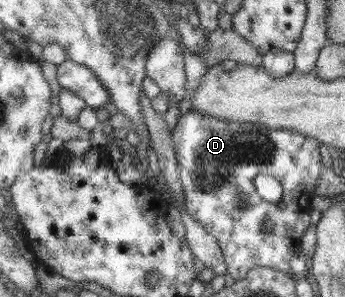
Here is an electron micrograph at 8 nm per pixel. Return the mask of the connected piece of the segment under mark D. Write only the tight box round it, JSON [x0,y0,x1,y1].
[170,109,321,280]

